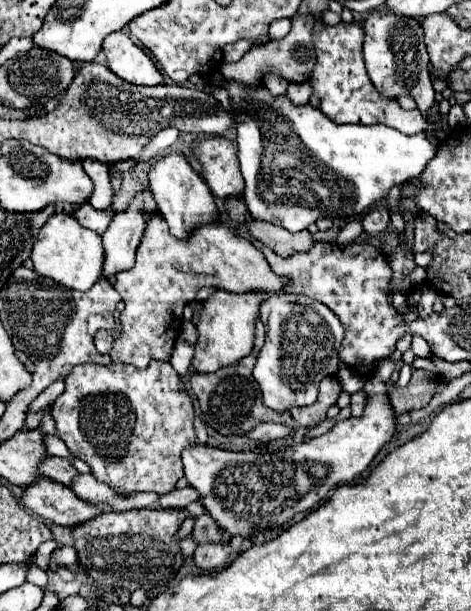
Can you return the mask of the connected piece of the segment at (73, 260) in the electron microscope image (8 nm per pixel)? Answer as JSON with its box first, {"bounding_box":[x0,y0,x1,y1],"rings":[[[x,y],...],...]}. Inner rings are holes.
{"bounding_box":[32,211,104,291],"rings":[[[64,211],[48,217],[46,225],[40,229],[32,245],[34,271],[42,277],[48,277],[76,291],[88,291],[102,277],[102,261],[104,261],[104,249],[100,235],[82,227],[72,213]]]}

